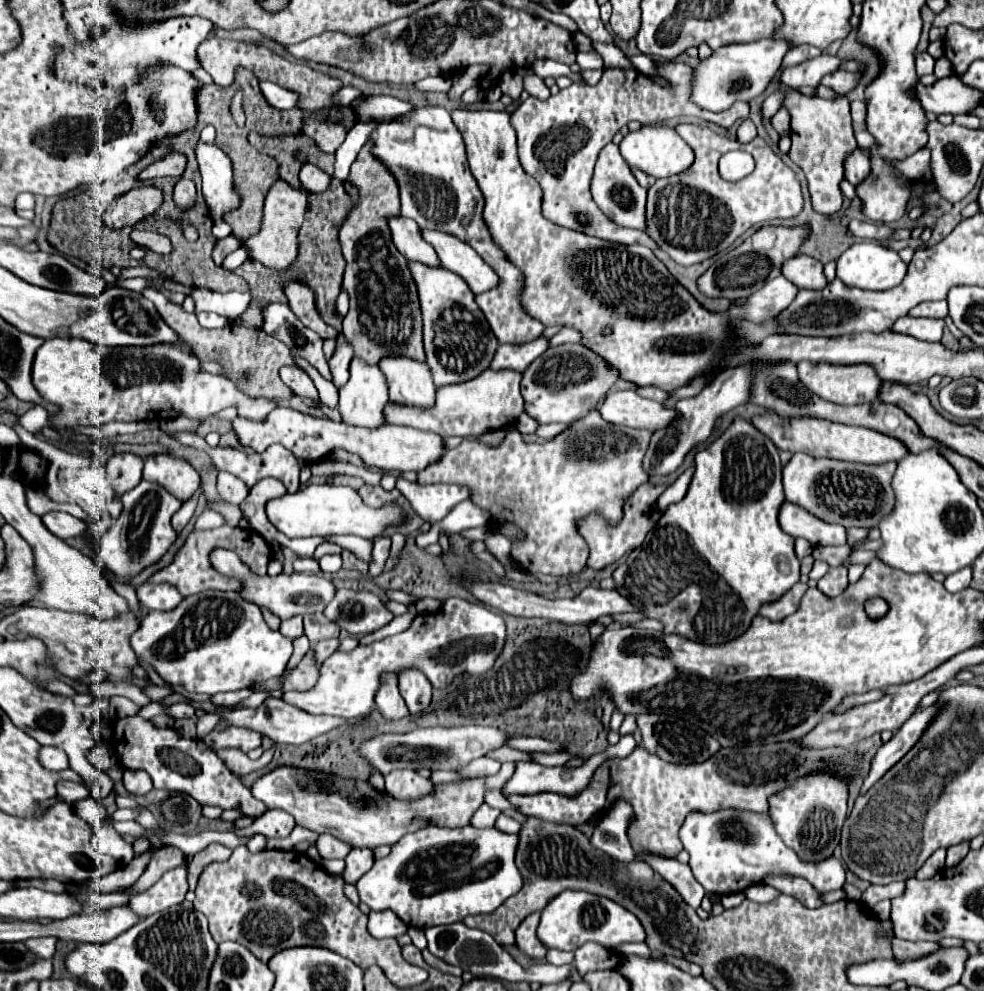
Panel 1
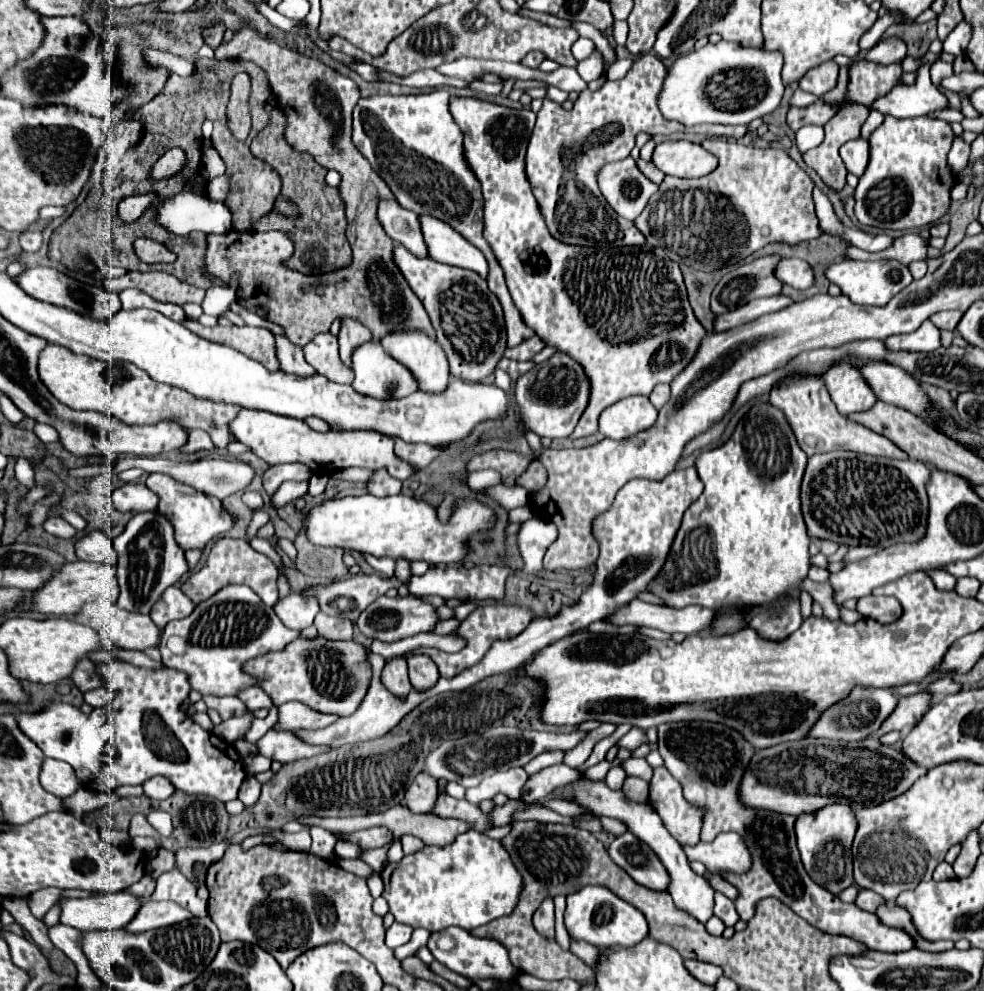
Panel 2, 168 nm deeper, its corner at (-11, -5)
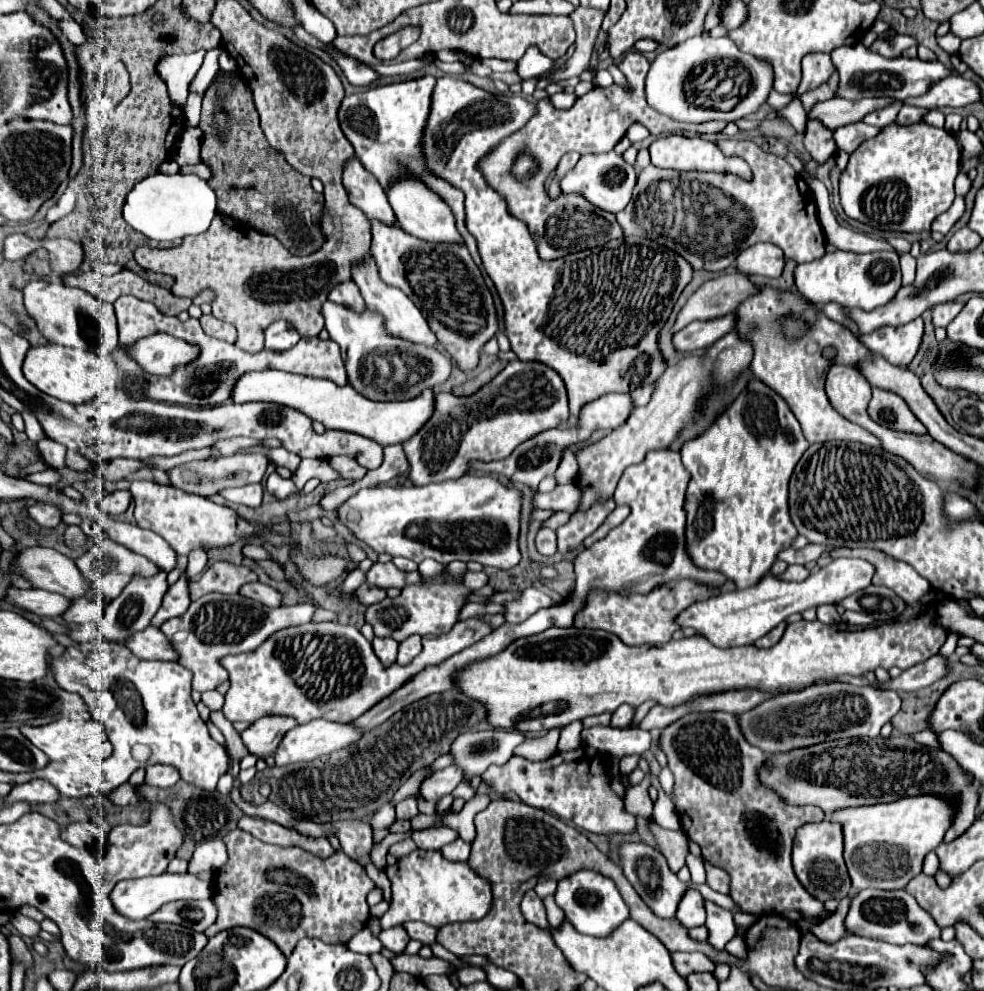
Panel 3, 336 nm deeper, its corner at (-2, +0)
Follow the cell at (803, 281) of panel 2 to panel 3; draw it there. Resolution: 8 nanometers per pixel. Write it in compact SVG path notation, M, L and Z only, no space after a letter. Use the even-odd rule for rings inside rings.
M757 243L737 257L737 271L761 277L779 277L785 265L783 251L773 243Z

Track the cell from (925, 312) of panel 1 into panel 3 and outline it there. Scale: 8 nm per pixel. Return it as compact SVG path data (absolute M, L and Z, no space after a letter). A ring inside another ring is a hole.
M941 303L933 307L933 325L935 327L947 327L963 309L963 303Z

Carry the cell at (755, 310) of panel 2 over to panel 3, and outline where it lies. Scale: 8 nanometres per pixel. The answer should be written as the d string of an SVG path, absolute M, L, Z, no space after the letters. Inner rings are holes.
M735 315L721 317L717 321L693 321L693 325L687 325L681 329L681 333L673 335L673 347L681 353L695 353L711 347L719 337L733 331Z

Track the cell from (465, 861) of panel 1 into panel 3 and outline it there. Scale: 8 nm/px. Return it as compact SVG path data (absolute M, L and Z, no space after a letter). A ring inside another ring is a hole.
M417 849L397 861L397 871L399 877L391 879L391 907L379 919L381 929L389 929L405 921L423 921L427 925L441 927L453 921L477 921L489 913L489 905L493 901L489 883L483 877L477 877L467 863L451 863L445 861L439 851Z

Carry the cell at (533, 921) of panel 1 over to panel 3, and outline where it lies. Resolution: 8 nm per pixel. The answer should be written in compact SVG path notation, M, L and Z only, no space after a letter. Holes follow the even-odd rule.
M529 889L525 895L523 895L523 901L521 901L521 913L527 921L531 921L533 925L545 929L549 923L547 923L547 915L545 915L545 907L543 907L543 901L537 897L537 893L533 889Z

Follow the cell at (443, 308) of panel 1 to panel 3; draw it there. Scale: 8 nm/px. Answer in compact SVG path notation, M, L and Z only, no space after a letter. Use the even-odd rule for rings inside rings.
M371 219L371 253L385 283L399 287L425 313L439 343L461 369L473 369L479 351L497 331L491 291L463 243L431 243L405 233L397 225Z

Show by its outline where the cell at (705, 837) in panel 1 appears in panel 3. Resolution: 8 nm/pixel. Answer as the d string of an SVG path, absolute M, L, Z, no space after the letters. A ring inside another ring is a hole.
M649 823L649 829L655 835L657 843L661 845L663 855L667 857L669 869L673 873L679 873L679 869L685 865L685 855L689 851L685 833L681 833L681 831L667 831L667 829L659 827L657 823Z

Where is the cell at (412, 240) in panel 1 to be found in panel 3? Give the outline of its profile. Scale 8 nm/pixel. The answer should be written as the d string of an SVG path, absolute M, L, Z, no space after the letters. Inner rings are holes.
M357 157L345 161L343 185L349 193L349 201L359 207L367 217L377 217L387 225L397 225L393 209L385 197L385 189L375 181L375 177L361 165Z

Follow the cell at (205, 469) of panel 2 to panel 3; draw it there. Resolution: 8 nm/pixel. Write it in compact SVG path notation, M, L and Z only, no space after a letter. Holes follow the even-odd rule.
M245 453L245 455L221 457L217 461L191 461L191 463L169 469L169 475L171 475L171 481L177 489L209 497L225 487L241 487L241 485L249 485L249 483L259 483L265 477L267 465L269 465L269 459L265 455Z

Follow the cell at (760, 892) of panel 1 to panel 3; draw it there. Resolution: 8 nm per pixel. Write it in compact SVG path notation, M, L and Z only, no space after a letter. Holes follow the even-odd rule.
M689 852L686 857L686 864L691 874L691 881L697 884L705 884L706 873L702 859Z

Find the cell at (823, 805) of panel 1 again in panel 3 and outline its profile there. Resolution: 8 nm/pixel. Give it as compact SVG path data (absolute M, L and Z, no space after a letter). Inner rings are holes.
M831 821L809 823L797 831L793 843L793 869L799 883L813 895L817 901L825 903L827 899L843 899L851 891L851 879L843 861L843 833L841 825Z

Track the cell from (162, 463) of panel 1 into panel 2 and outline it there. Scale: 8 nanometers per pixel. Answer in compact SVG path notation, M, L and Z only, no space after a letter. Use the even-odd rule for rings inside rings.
M150 474L146 480L146 486L160 496L158 510L170 514L170 520L174 522L174 530L176 530L176 534L174 534L176 542L180 546L184 546L184 550L188 550L188 548L202 550L210 540L222 536L224 532L228 532L232 528L230 514L224 512L218 498L214 498L210 494L204 494L188 484L182 484L168 474Z

